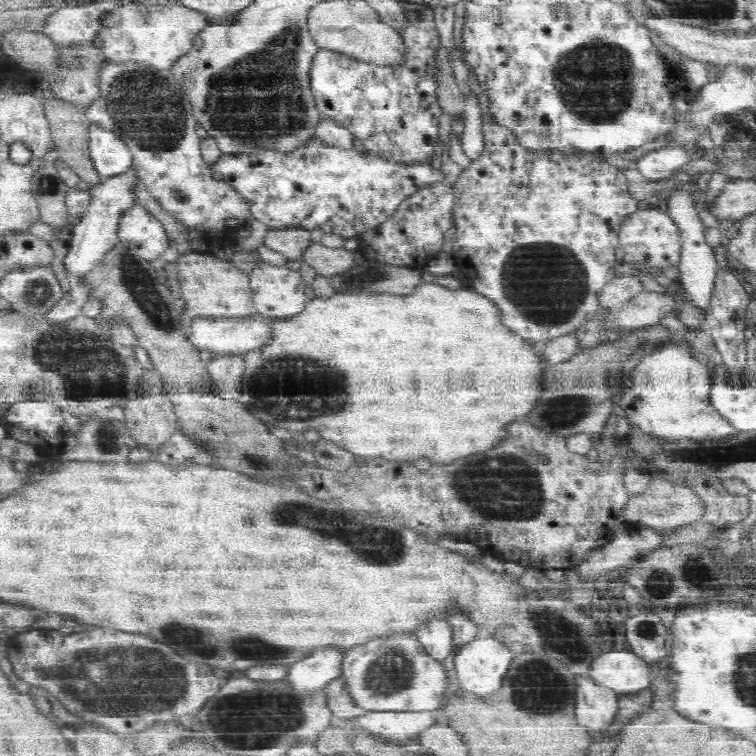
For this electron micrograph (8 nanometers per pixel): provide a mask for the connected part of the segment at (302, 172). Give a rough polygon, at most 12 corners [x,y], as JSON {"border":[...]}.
{"border":[[318,138],[212,168],[269,228],[360,237],[437,162]]}

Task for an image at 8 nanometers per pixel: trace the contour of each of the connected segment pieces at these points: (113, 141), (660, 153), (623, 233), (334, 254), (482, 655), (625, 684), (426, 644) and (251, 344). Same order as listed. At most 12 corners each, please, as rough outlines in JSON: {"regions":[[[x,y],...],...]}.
{"regions":[[[89,126],[89,156],[102,180],[133,168],[122,137]],[[680,144],[648,151],[633,166],[646,178],[670,177],[690,162]],[[658,208],[626,218],[619,243],[656,275],[678,268],[681,227]],[[310,242],[301,259],[314,274],[330,277],[354,264],[344,247]],[[487,635],[453,658],[460,687],[498,694],[514,657]],[[632,650],[602,654],[590,678],[619,695],[650,687]],[[446,620],[420,626],[415,634],[430,658],[452,654]],[[256,314],[193,320],[200,352],[245,354],[268,344],[275,320]]]}

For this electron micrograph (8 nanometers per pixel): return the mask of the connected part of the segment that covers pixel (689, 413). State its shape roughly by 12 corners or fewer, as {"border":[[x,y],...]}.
{"border":[[692,349],[646,354],[620,400],[668,440],[740,433]]}

